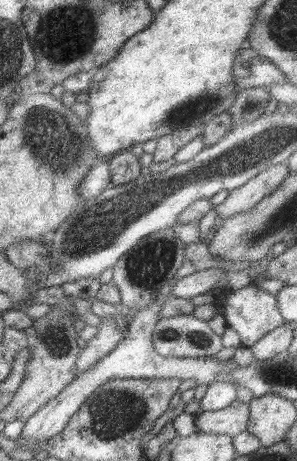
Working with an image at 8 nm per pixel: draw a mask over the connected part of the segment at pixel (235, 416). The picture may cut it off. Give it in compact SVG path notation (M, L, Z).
M234 401L222 410L203 411L197 415L195 426L202 433L230 435L232 438L248 431L251 404Z

